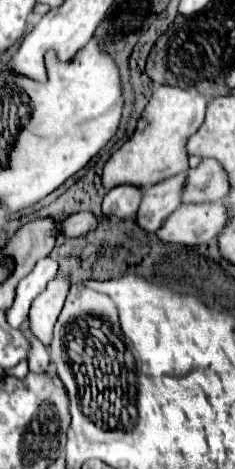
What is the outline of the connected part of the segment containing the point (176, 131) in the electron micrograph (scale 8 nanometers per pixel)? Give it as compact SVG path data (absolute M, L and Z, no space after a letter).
M159 85L153 91L149 105L145 107L141 119L137 121L137 129L133 137L123 143L103 169L103 185L105 189L113 189L115 185L131 183L131 185L153 185L163 181L165 177L173 177L177 173L189 171L189 153L187 139L201 127L205 119L209 99L203 93L191 93L171 85Z

